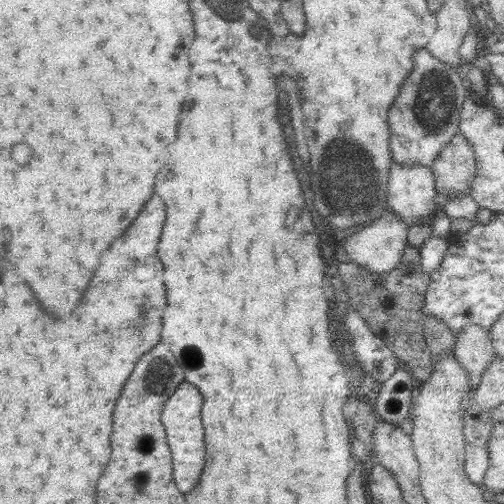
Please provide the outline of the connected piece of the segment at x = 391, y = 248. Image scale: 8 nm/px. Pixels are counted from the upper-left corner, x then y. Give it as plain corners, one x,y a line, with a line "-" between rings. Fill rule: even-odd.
387,210
381,218
377,218
375,222
371,224
365,224
361,226
359,230
353,230
345,240
343,240
343,246
345,246
345,254
349,256
349,260
357,262
359,268
379,276
379,274
385,274
385,272
391,272
403,258
403,252
405,252
405,236
407,236
407,230
409,226
391,210

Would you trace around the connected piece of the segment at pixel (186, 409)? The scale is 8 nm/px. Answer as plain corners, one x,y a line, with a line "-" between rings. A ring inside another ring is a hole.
183,380
177,386
177,390
163,404
161,422
163,422
165,436
167,436
167,444
169,444
169,450
171,450
175,484
177,484
179,492
187,494
195,486
195,480
201,474
203,460
205,460
205,450
207,450
205,448
203,422
201,422
201,396
199,396
199,390
193,384
189,384
189,382

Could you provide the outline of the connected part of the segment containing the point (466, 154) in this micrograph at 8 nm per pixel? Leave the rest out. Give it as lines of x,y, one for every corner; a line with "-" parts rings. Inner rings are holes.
461,132
449,140
443,152
433,160
435,190
441,198
457,198
471,194
471,182
475,178
475,156

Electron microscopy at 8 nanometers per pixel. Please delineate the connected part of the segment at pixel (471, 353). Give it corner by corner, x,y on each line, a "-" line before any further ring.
479,324
467,326
461,334
455,336
453,354
459,360
461,368
465,368
467,378
469,378
469,386
471,386
471,392
467,396
463,396
463,400
461,400
461,410
465,412
471,406
469,402
471,402
471,396
477,390
479,382
481,382
481,374
489,368
489,364
495,358
489,330
481,328

